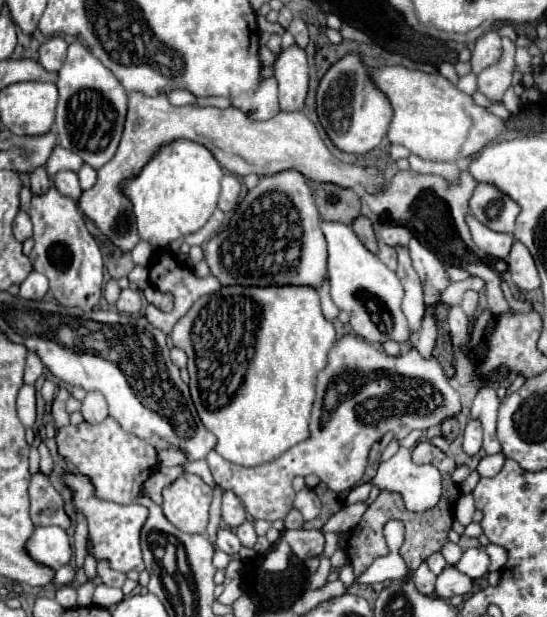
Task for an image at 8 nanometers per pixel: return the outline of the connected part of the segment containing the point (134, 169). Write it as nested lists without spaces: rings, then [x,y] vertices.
[[[139,92],[129,94],[127,124],[121,136],[121,144],[115,156],[97,170],[97,184],[85,190],[77,202],[85,218],[89,218],[109,244],[119,248],[123,254],[131,252],[141,240],[135,226],[135,214],[131,210],[131,200],[123,194],[121,184],[137,176],[143,166],[157,154],[161,146],[173,140],[191,140],[215,156],[215,160],[235,176],[271,176],[283,170],[299,170],[307,180],[323,184],[331,182],[343,188],[361,186],[369,194],[379,194],[385,188],[385,176],[375,166],[357,166],[337,160],[325,142],[321,140],[315,124],[303,112],[279,112],[275,118],[265,122],[251,122],[237,108],[199,108],[199,106],[171,106],[165,94],[145,96]]]

